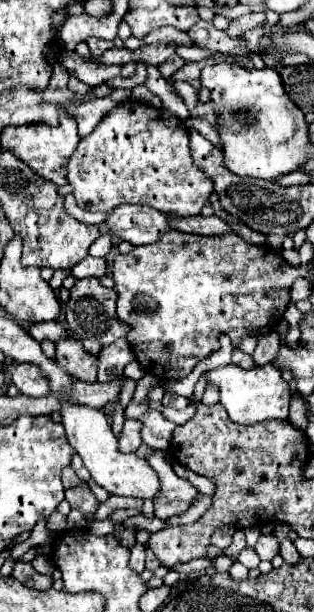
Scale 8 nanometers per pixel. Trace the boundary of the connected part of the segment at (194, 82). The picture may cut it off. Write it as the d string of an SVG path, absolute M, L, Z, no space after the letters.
M197 62L185 64L181 70L177 70L177 72L169 78L169 82L189 82L195 90L199 90L199 88L201 88L201 66L203 66L203 64L197 66Z

